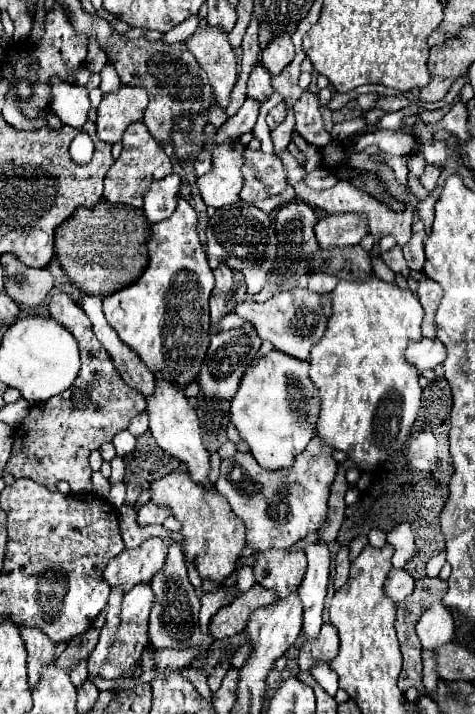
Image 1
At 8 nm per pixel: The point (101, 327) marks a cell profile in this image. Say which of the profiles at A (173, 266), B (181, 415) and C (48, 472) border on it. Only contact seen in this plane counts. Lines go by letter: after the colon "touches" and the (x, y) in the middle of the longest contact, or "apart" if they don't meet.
A: touches (122, 341)
B: touches (154, 388)
C: touches (108, 354)

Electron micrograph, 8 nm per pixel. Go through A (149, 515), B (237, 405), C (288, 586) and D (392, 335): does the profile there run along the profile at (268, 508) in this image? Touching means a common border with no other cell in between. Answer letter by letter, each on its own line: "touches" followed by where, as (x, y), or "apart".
A: apart
B: touches (283, 467)
C: touches (272, 548)
D: touches (325, 442)

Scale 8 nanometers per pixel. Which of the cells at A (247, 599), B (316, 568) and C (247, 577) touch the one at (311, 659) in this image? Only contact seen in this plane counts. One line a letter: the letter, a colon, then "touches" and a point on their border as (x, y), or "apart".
A: apart
B: touches (317, 635)
C: apart

